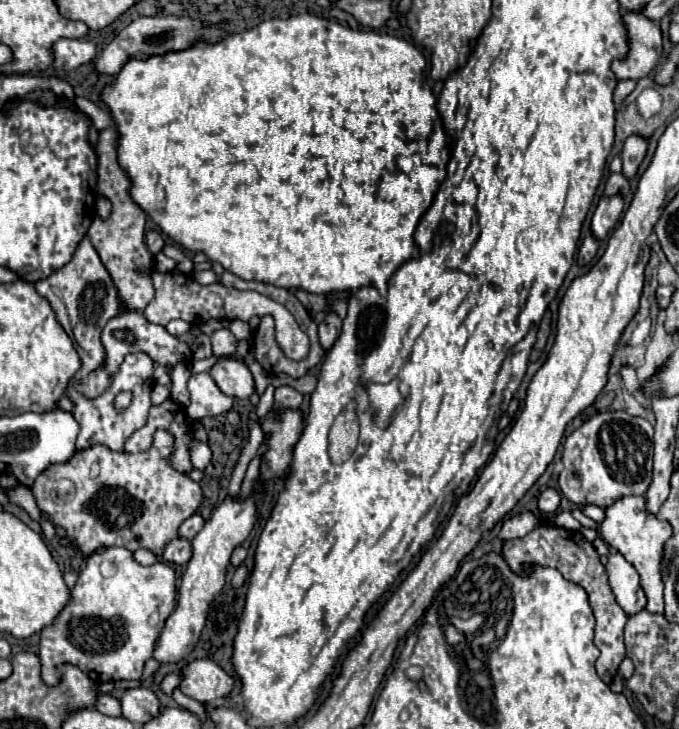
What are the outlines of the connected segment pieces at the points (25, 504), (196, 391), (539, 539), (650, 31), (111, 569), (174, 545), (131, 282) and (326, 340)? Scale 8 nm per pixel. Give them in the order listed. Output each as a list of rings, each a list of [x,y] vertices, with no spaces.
[[[17,486],[17,488],[13,488],[13,490],[5,490],[7,494],[9,494],[9,498],[13,500],[13,504],[17,502],[31,518],[35,518],[35,520],[41,520],[41,512],[35,508],[35,498],[33,498],[33,494],[31,494],[31,490],[29,488],[25,488],[25,486]]]
[[[207,372],[193,374],[187,382],[187,388],[191,394],[191,404],[187,408],[187,414],[195,422],[199,422],[205,416],[223,414],[233,406],[233,398],[223,394]]]
[[[541,524],[537,526],[533,532],[529,532],[523,538],[515,538],[505,542],[503,546],[503,556],[507,560],[507,564],[511,566],[513,572],[521,570],[523,564],[541,564],[541,566],[551,566],[557,568],[563,578],[583,586],[589,594],[589,604],[593,608],[595,614],[595,646],[599,648],[599,658],[595,662],[597,674],[605,684],[611,684],[613,676],[617,674],[617,668],[621,664],[621,660],[625,658],[625,644],[623,644],[623,628],[627,622],[625,612],[619,608],[619,604],[615,602],[613,590],[609,586],[607,580],[607,572],[605,566],[599,562],[599,556],[593,548],[591,542],[587,542],[579,532],[569,532],[563,528],[555,528],[551,524]]]
[[[625,12],[623,24],[627,30],[629,52],[623,60],[613,60],[611,70],[617,78],[645,78],[659,64],[659,56],[663,52],[661,30],[657,22],[635,12]]]
[[[107,548],[103,554],[87,558],[77,584],[71,590],[69,604],[57,614],[51,626],[45,626],[39,634],[39,658],[43,662],[43,680],[57,684],[59,674],[55,668],[61,664],[79,666],[93,682],[117,682],[117,680],[139,680],[145,662],[153,656],[157,640],[165,626],[167,616],[175,608],[175,572],[165,562],[141,566],[135,562],[133,552],[127,548]]]
[[[171,540],[169,544],[165,544],[161,558],[165,562],[173,562],[173,564],[185,564],[191,558],[191,544],[187,540]]]
[[[107,128],[99,132],[96,146],[98,156],[97,165],[97,192],[103,194],[111,204],[111,216],[107,220],[95,218],[93,228],[89,228],[87,236],[93,242],[103,266],[111,274],[115,288],[121,292],[121,304],[123,312],[111,318],[103,332],[101,342],[105,348],[105,364],[99,368],[103,372],[103,378],[111,378],[111,374],[117,374],[117,368],[121,366],[125,354],[129,352],[147,352],[155,364],[161,366],[175,366],[181,360],[187,360],[191,356],[191,350],[185,342],[171,336],[165,326],[149,324],[143,310],[153,298],[153,282],[151,282],[151,268],[153,268],[153,256],[145,248],[145,212],[131,200],[129,196],[129,178],[125,176],[123,168],[117,164],[117,132],[113,128]]]
[[[329,312],[327,318],[319,324],[319,342],[325,350],[331,348],[331,344],[337,340],[341,332],[341,318],[335,312]]]

